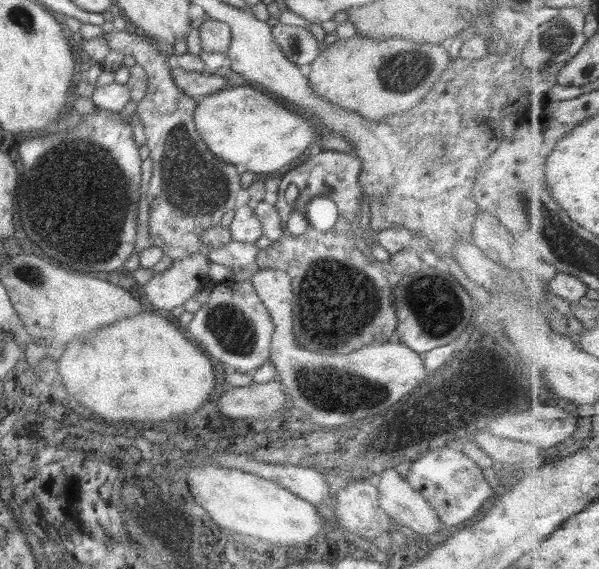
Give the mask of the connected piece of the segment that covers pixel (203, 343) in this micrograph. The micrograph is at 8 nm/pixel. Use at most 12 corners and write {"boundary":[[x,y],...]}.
{"boundary":[[243,276],[215,285],[187,340],[252,374],[274,326]]}

